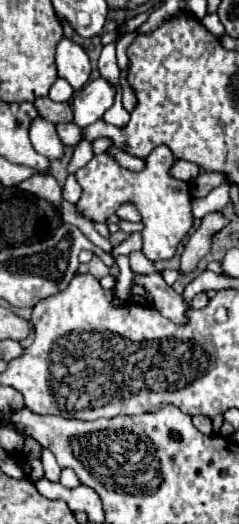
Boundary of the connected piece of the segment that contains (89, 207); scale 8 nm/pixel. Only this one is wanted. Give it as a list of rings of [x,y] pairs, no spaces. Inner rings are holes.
[[[156,146],[150,156],[144,158],[144,168],[140,172],[132,172],[122,168],[110,154],[94,156],[84,168],[76,172],[76,180],[82,186],[82,198],[78,202],[78,210],[96,222],[106,222],[110,214],[122,204],[136,204],[142,224],[144,224],[144,244],[142,252],[148,260],[168,260],[174,256],[176,246],[188,234],[194,220],[190,214],[190,184],[170,176],[170,168],[176,162],[174,154],[168,146]]]

